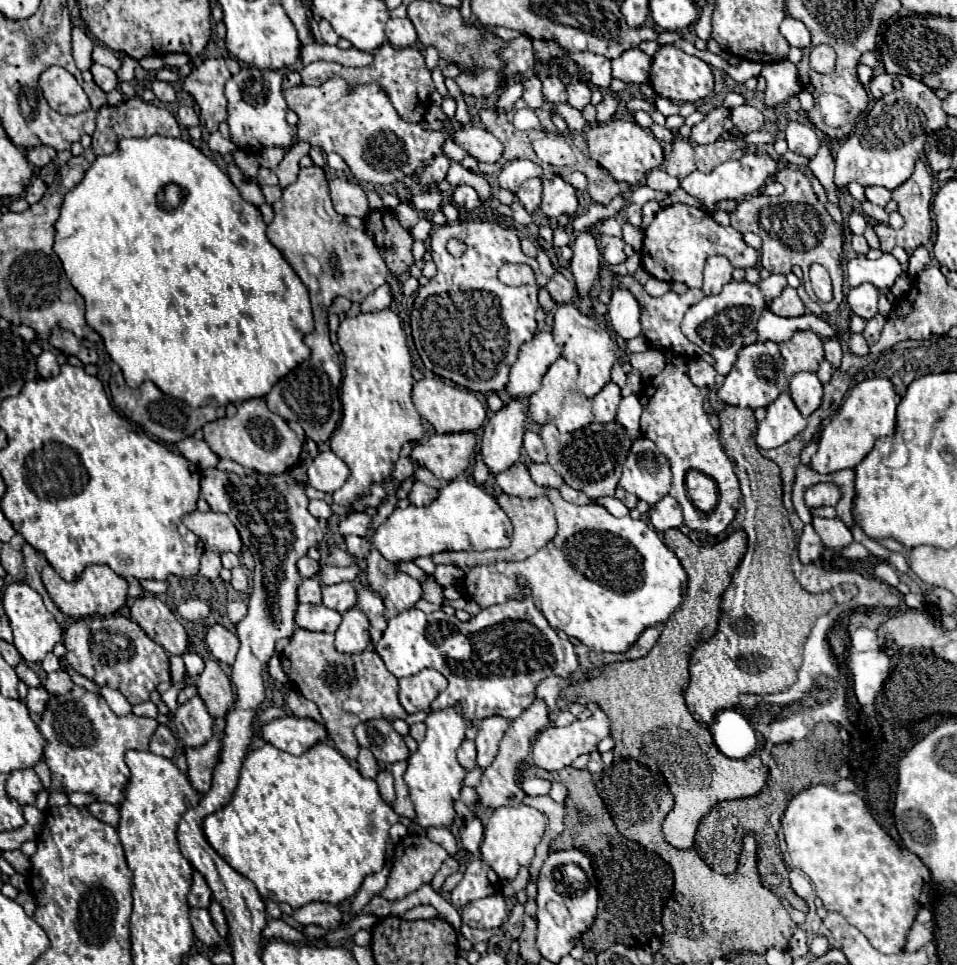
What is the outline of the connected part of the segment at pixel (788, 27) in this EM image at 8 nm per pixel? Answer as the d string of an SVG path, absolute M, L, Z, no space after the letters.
M786 15L786 19L780 23L780 33L784 37L788 37L788 43L792 47L798 47L798 49L804 49L810 45L810 31L806 29L806 25L790 15Z

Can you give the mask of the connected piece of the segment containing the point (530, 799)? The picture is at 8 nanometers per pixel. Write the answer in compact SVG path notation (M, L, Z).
M524 795L522 799L524 805L538 809L542 815L548 817L548 825L546 825L546 833L540 841L540 845L536 847L536 859L530 863L530 879L534 879L540 873L540 865L546 859L548 851L550 851L550 843L564 831L564 807L556 801L552 801L548 795Z

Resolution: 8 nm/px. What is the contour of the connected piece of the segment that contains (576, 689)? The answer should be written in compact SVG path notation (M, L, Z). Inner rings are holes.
M668 529L664 533L664 543L676 553L688 573L688 593L680 609L664 623L658 643L642 659L610 663L598 677L568 685L562 697L568 699L568 703L594 701L608 715L614 753L618 757L636 757L636 761L656 765L656 771L666 777L676 799L674 809L664 821L664 837L676 849L690 849L700 819L716 803L760 793L768 773L756 755L746 759L724 757L716 749L710 731L698 725L684 701L684 687L690 679L688 659L702 641L712 639L716 633L722 593L730 585L732 573L746 553L746 533L738 529L728 539L712 547L702 547L692 543L680 529Z

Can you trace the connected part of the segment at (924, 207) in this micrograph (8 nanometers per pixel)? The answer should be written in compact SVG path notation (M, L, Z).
M916 161L916 171L912 173L912 177L908 177L908 181L904 181L904 185L898 185L892 191L896 203L898 203L898 213L904 217L904 227L902 229L892 229L890 225L882 227L882 235L880 235L880 223L874 225L874 231L880 239L880 249L884 253L890 253L894 247L902 247L906 251L916 249L920 245L924 245L930 239L932 233L932 219L930 219L930 201L932 201L932 173L928 171L924 161Z

